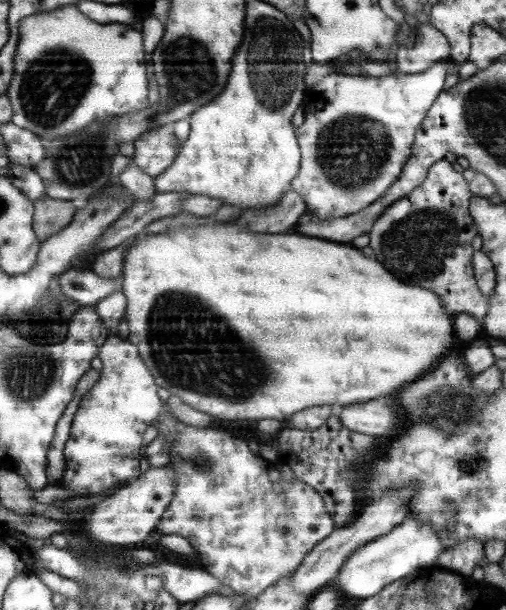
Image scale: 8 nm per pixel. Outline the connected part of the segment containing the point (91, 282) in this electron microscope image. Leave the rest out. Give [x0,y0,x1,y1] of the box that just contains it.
[58,269,122,307]

